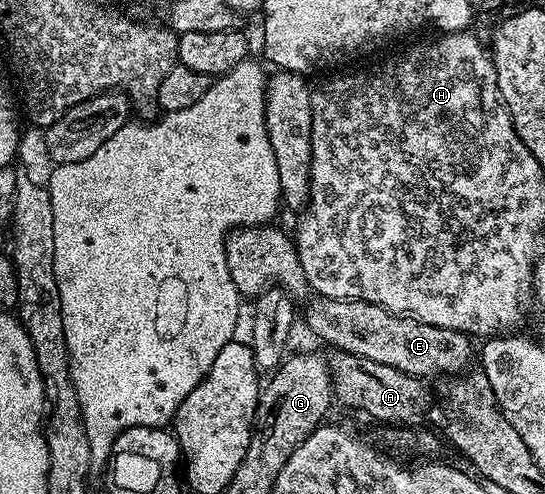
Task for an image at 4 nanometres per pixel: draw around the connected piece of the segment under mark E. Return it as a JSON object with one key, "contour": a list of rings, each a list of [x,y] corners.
{"contour":[[[313,296],[308,299],[309,307],[305,310],[305,322],[309,330],[317,338],[322,338],[327,345],[337,350],[346,350],[349,354],[363,356],[367,360],[375,360],[379,364],[387,364],[413,378],[429,380],[432,374],[440,376],[457,376],[466,369],[469,361],[474,361],[475,346],[471,343],[470,335],[460,334],[457,330],[439,328],[435,324],[421,322],[418,318],[410,318],[403,314],[394,314],[370,302],[360,302],[358,298],[323,298]]]}

